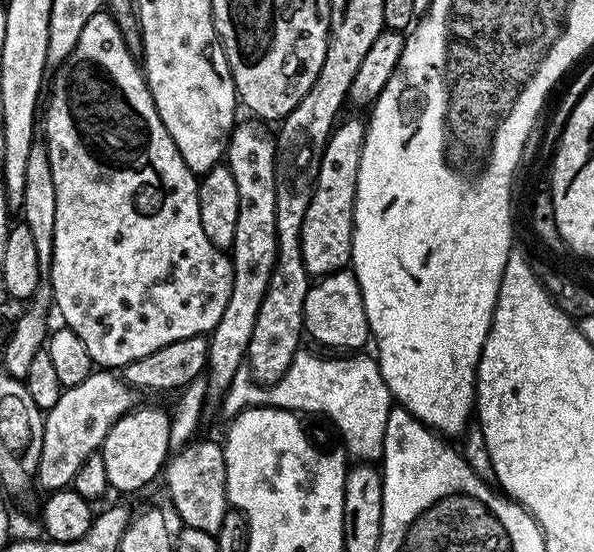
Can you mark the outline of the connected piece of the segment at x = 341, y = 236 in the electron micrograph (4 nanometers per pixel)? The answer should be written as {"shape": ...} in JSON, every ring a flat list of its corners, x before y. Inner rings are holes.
{"shape":[[357,118,338,121,333,127,319,164,315,196,303,219,303,264,314,279,344,270,353,261,353,209,357,199,359,160,363,156,366,123]]}

